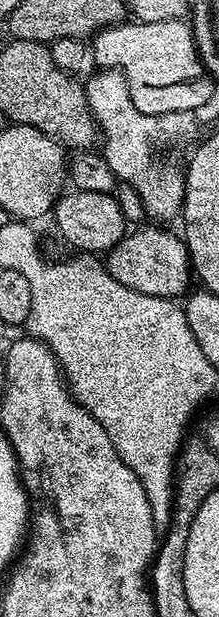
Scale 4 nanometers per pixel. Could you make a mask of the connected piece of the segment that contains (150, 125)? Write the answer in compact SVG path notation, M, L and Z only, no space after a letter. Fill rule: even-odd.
M98 69L84 83L85 95L87 102L93 113L93 118L97 121L100 133L105 138L105 150L103 149L103 157L107 164L112 168L116 177L126 182L135 193L141 197L141 202L145 205L145 210L153 218L158 218L158 223L165 224L168 218L173 218L182 213L185 205L185 175L177 166L172 166L169 162L157 158L157 150L153 145L156 144L157 138L160 139L167 130L181 130L181 122L177 122L177 126L173 126L174 117L172 114L161 115L163 121L157 121L156 114L144 114L139 112L139 108L135 108L135 100L131 100L131 92L127 80L122 76L120 70Z

